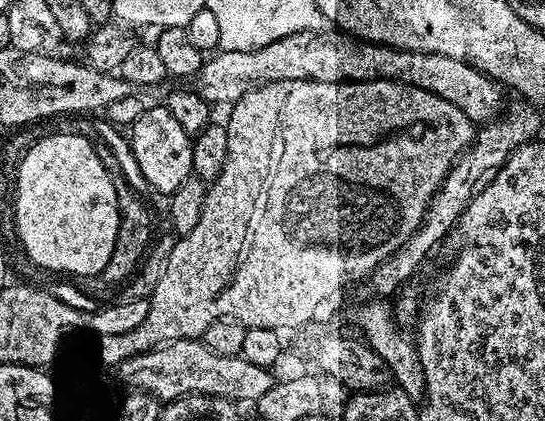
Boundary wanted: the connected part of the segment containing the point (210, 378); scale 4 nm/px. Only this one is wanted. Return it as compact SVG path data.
M182 338L179 342L168 342L157 350L149 350L146 354L138 354L135 358L130 358L116 370L116 374L119 374L130 385L130 388L144 390L159 400L173 400L188 394L211 394L217 398L229 398L238 404L257 403L258 398L264 396L264 392L268 392L268 388L274 386L276 381L274 373L273 369L265 370L256 364L248 364L248 360L236 354L220 356L212 352L212 348L208 348L205 341L197 338Z

